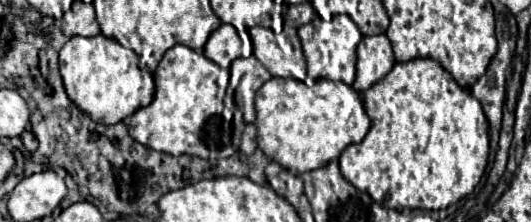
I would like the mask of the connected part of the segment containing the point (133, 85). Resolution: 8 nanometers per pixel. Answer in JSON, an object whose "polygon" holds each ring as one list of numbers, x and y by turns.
{"polygon":[[105,35,71,37,59,51,59,67,69,99,95,123,115,125,133,115,139,107,149,105,154,98,153,75,139,67,135,51]]}

